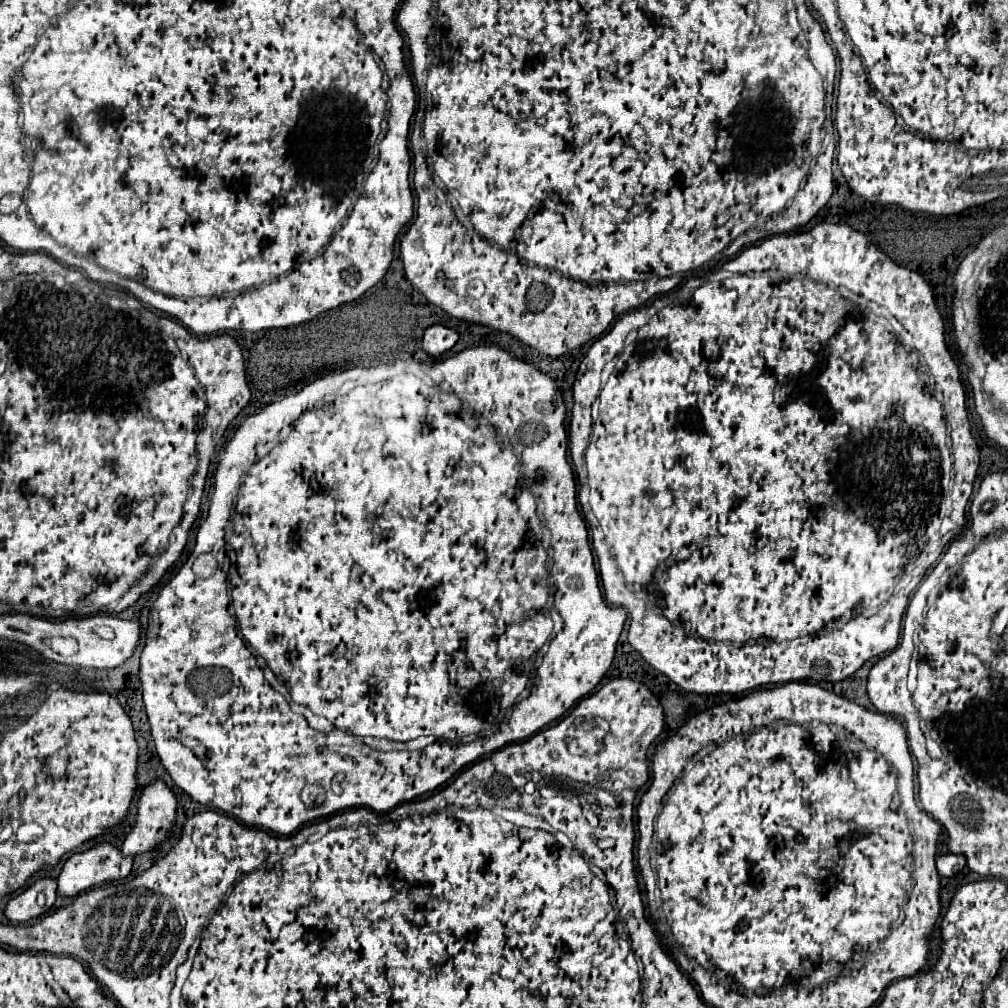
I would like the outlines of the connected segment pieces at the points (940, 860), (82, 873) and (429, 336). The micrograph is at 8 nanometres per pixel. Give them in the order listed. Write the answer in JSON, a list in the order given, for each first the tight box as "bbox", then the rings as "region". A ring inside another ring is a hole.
[{"bbox":[936,854,966,876],"region":[[[942,854],[936,858],[936,868],[940,876],[956,876],[962,868],[966,866],[966,858],[962,858],[962,854]]]},{"bbox":[58,842,132,898],"region":[[[100,842],[92,850],[72,854],[66,860],[58,876],[58,896],[74,898],[100,884],[122,880],[130,870],[132,858],[122,858],[122,852],[114,844]]]},{"bbox":[422,324,458,356],"region":[[[434,324],[424,332],[424,340],[422,340],[422,348],[430,354],[430,356],[440,356],[446,350],[450,350],[454,344],[458,342],[458,332],[452,328],[446,328],[442,324]]]}]

